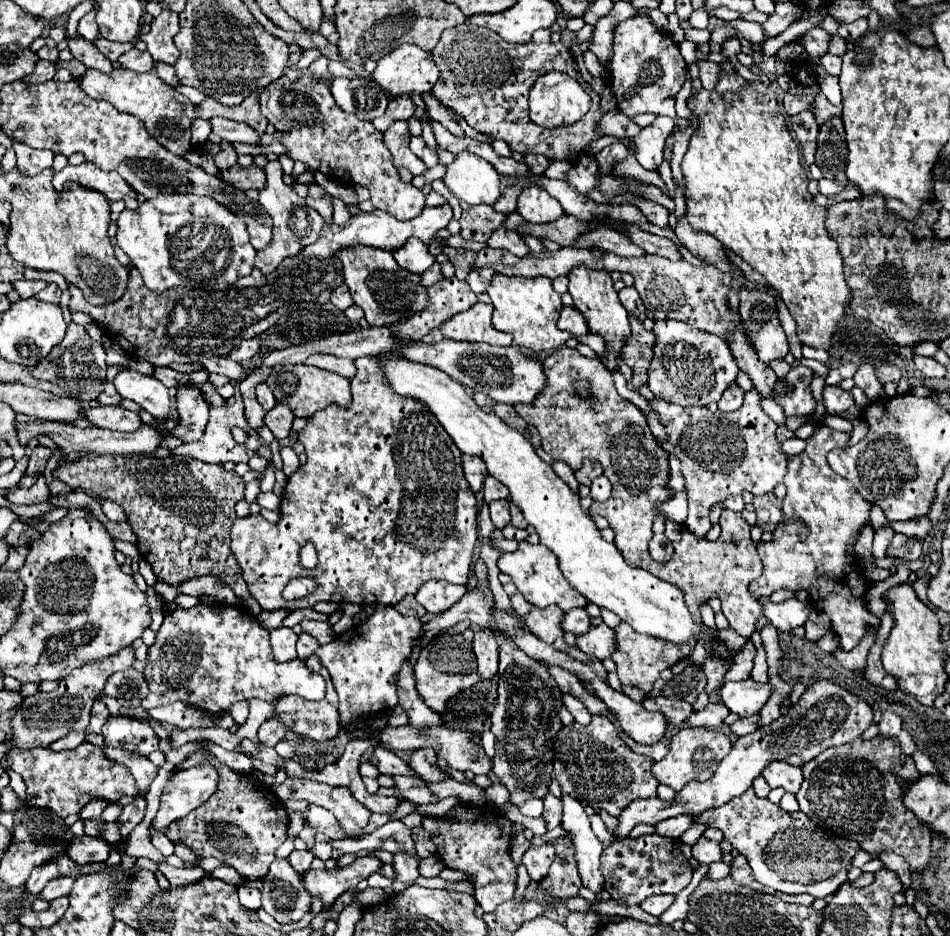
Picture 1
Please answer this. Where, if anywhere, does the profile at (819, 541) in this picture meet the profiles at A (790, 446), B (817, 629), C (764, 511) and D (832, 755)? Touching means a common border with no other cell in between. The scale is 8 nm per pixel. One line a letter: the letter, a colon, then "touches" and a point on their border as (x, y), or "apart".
A: touches (800, 451)
B: touches (824, 614)
C: touches (783, 517)
D: apart

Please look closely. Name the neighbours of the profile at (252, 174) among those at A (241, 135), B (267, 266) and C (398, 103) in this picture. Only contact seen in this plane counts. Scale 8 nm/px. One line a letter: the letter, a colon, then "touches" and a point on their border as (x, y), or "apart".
A: apart
B: touches (264, 179)
C: apart

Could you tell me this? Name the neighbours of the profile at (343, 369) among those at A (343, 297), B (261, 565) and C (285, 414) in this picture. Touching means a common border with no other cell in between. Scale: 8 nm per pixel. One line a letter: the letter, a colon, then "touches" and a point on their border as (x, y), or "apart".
A: apart
B: touches (355, 369)
C: apart

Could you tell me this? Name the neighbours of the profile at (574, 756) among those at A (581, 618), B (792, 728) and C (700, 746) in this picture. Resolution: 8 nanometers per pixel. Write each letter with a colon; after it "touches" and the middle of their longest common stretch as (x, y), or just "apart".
A: apart
B: touches (634, 801)
C: touches (653, 774)

